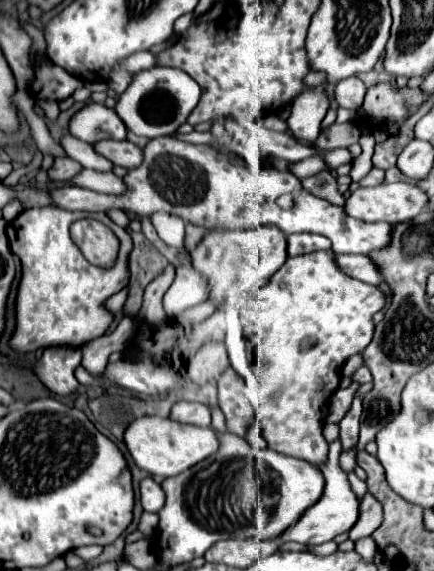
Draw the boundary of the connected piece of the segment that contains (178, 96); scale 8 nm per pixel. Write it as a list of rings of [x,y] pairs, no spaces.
[[[152,67],[134,75],[132,85],[118,97],[116,113],[126,123],[126,127],[140,137],[156,139],[162,135],[174,135],[188,115],[200,101],[200,85],[180,69],[172,67]]]

